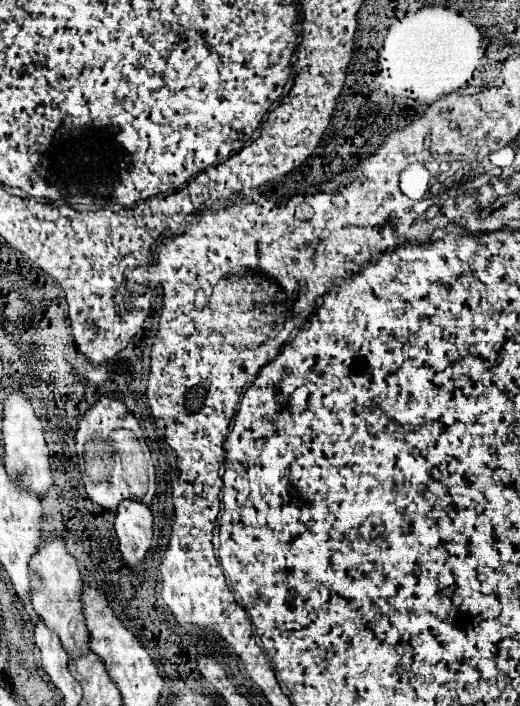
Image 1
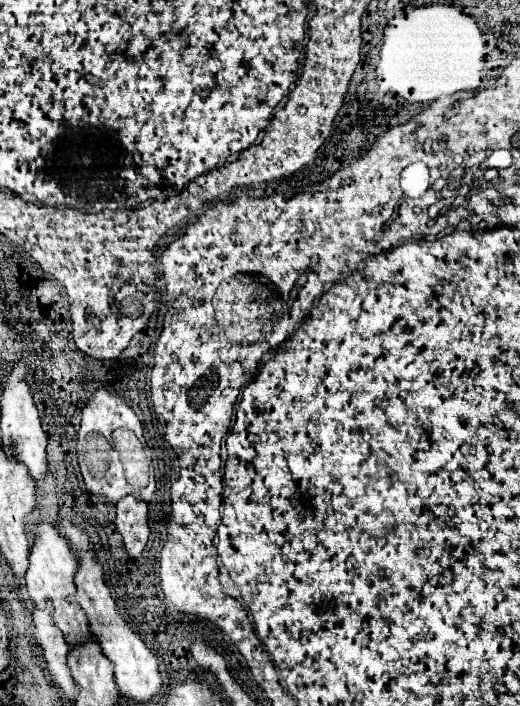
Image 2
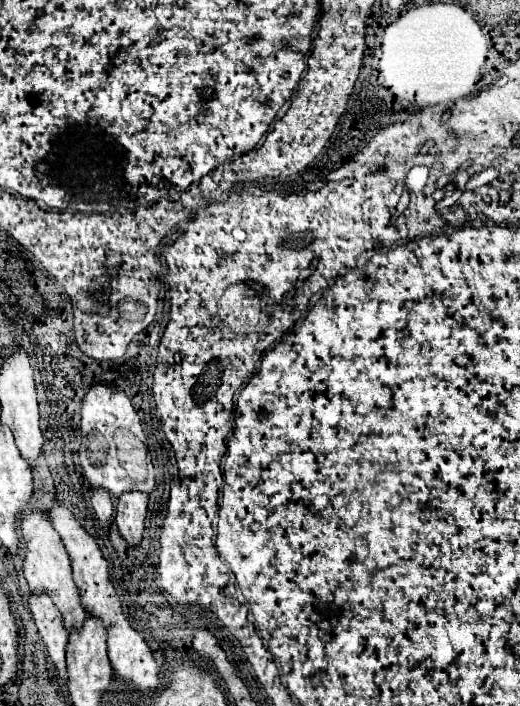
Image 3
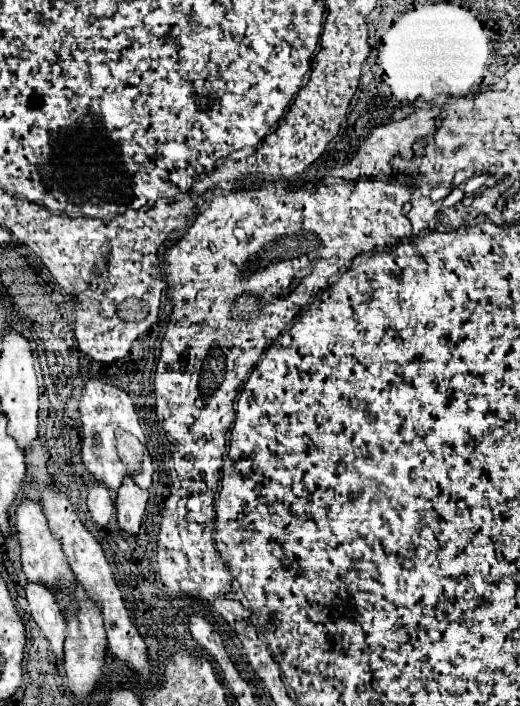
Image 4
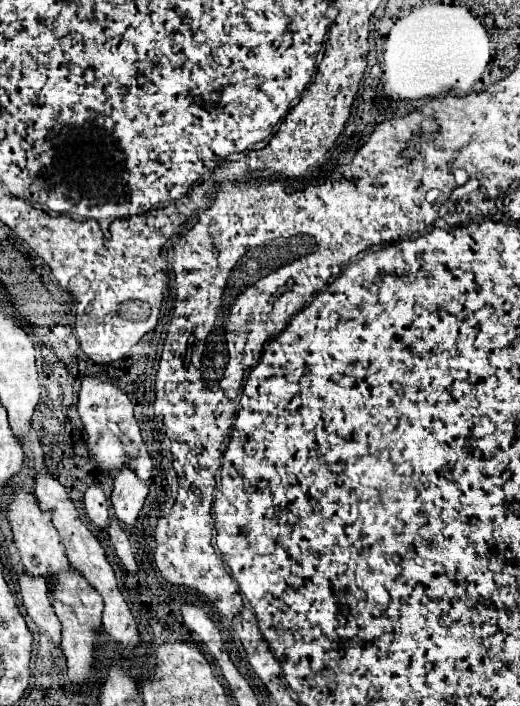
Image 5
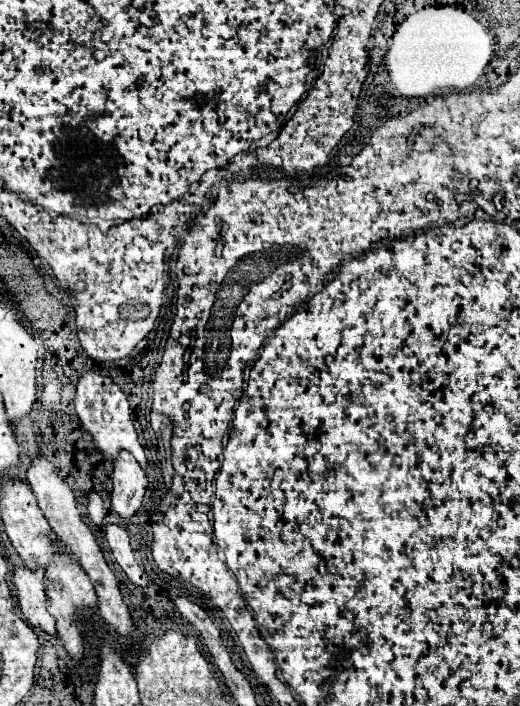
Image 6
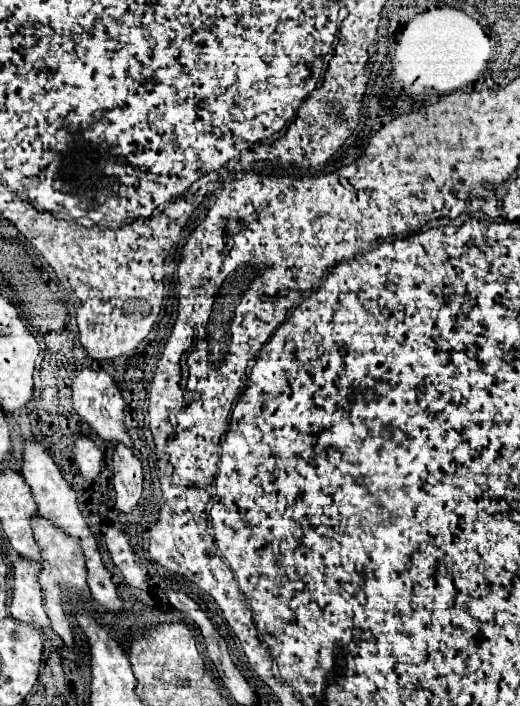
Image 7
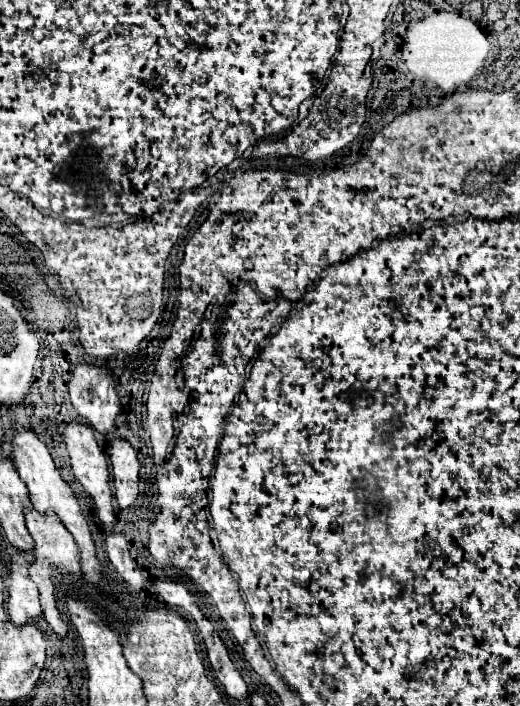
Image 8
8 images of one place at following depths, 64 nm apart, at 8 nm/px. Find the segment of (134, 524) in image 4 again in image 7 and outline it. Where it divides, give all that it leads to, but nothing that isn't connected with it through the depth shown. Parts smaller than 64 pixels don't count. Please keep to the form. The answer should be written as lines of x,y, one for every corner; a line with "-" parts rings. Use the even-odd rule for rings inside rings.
124,444
114,446
112,474
114,474
112,484
114,484
114,490
116,490
114,508
118,508
120,512
130,512
140,500
144,476
142,476
140,460

